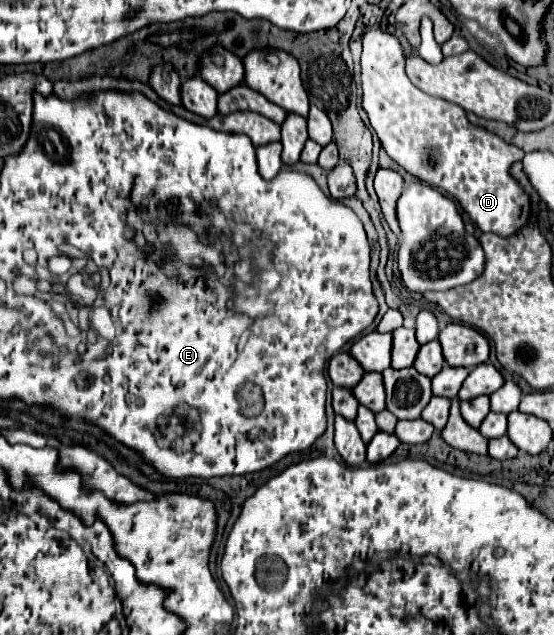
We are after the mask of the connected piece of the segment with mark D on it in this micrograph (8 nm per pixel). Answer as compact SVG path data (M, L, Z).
M367 31L363 35L363 53L361 53L361 83L363 83L363 109L375 129L385 153L401 165L407 173L415 175L417 179L443 189L453 199L459 201L463 211L475 221L481 231L497 233L507 237L521 229L531 211L531 203L517 181L509 175L509 167L515 161L523 159L523 151L511 143L505 143L501 137L485 131L483 127L475 127L467 121L465 111L445 99L431 97L409 83L405 75L405 53L401 43L395 35L385 31Z

